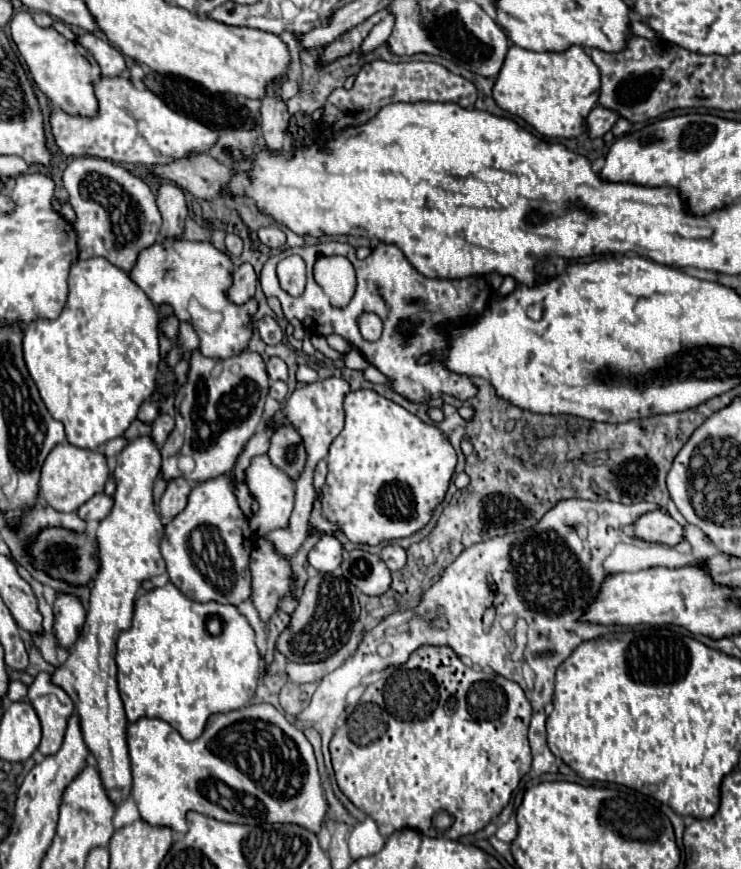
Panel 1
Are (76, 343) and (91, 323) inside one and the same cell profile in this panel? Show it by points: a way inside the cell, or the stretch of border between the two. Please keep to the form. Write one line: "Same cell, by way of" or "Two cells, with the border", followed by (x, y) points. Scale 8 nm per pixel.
Same cell, by way of (86, 339)

